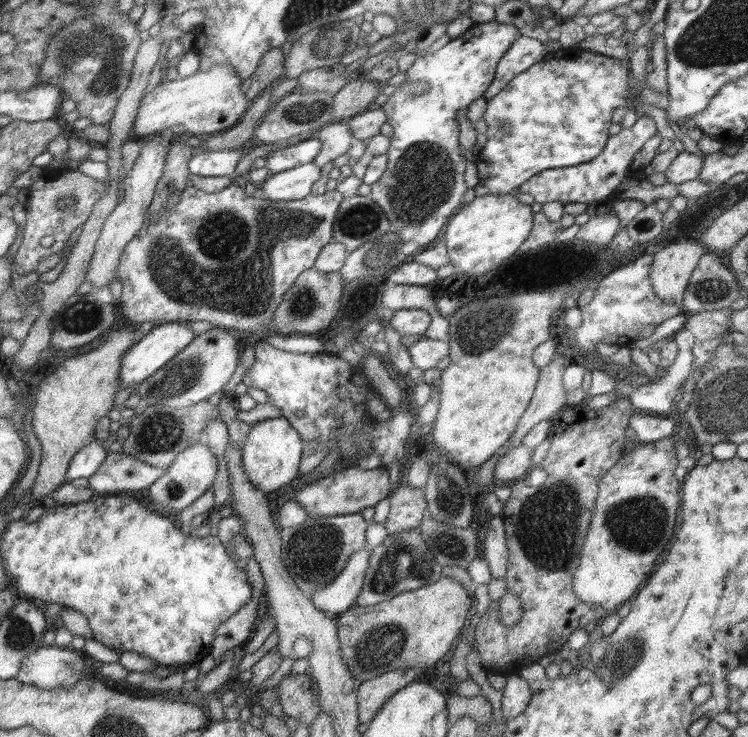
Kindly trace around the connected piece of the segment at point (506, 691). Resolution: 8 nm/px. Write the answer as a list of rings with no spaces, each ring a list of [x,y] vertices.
[[[518,674],[501,680],[502,698],[500,708],[504,718],[521,714],[530,701],[530,686]]]

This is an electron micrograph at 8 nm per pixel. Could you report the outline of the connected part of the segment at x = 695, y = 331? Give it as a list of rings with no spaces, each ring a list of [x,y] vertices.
[[[723,308],[715,311],[687,314],[684,328],[694,336],[694,340],[713,340],[719,334],[727,333],[732,310]]]

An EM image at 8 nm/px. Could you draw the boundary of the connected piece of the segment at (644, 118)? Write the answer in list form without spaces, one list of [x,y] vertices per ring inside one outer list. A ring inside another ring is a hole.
[[[642,114],[630,127],[622,128],[615,135],[609,135],[603,150],[590,162],[566,168],[551,168],[540,171],[523,182],[523,185],[519,186],[519,190],[530,194],[534,201],[539,202],[539,204],[557,201],[561,202],[562,205],[568,202],[583,202],[589,205],[590,203],[612,199],[613,192],[619,187],[619,184],[634,176],[630,166],[635,152],[654,134],[658,134],[655,123],[647,115]]]

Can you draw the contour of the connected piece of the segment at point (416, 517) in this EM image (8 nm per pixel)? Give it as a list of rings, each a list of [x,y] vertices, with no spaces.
[[[396,484],[388,500],[388,516],[382,525],[389,534],[415,529],[426,511],[425,496],[421,488],[409,484]]]

